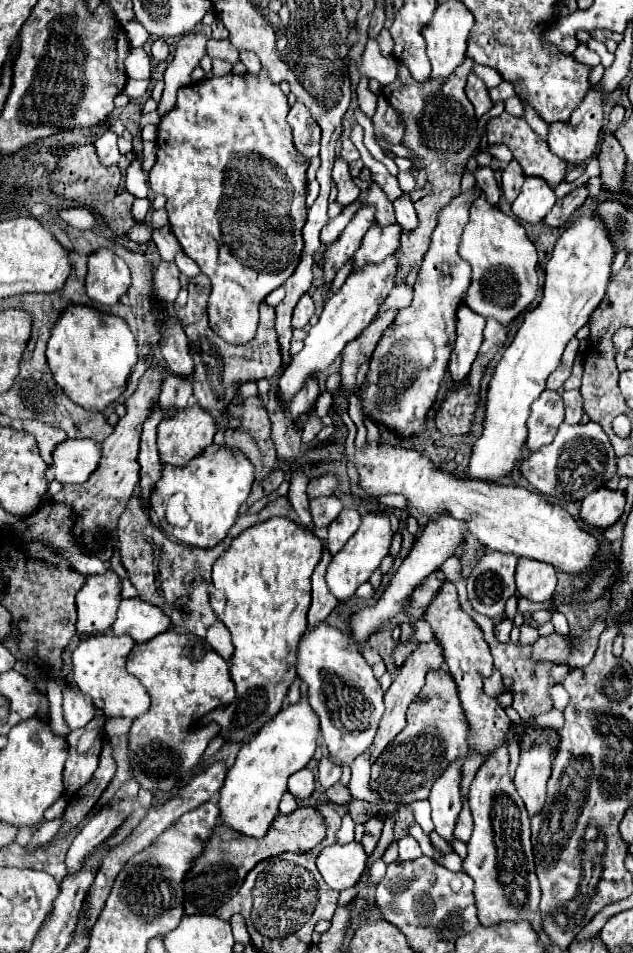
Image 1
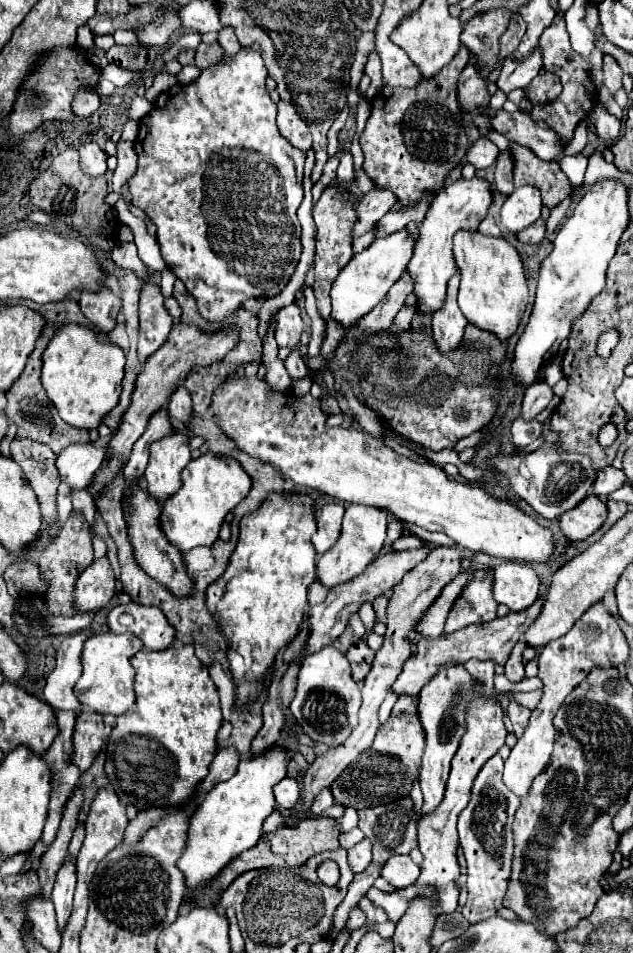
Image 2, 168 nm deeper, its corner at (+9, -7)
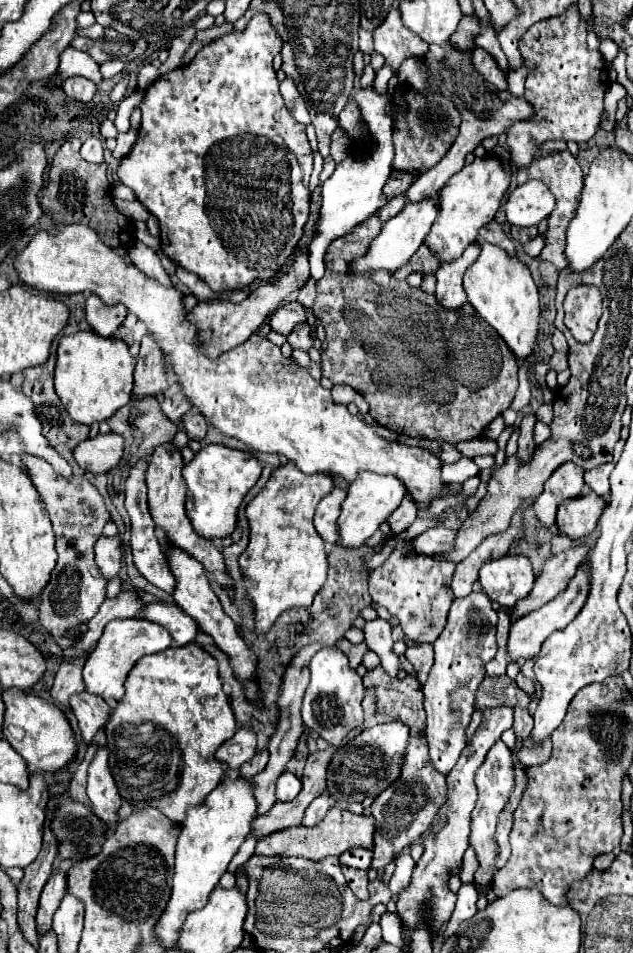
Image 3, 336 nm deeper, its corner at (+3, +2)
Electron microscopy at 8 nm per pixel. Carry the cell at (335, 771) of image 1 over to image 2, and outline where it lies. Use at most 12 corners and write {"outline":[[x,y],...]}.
{"outline":[[331,791],[323,793],[315,797],[311,805],[311,817],[321,817],[333,801]]}

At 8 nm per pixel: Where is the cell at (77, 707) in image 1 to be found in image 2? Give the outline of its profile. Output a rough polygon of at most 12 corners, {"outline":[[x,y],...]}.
{"outline":[[91,631],[73,633],[57,649],[45,699],[53,709],[81,713],[73,693],[81,651]]}

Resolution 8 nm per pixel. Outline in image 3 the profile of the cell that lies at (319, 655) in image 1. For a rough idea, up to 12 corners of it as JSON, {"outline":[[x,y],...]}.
{"outline":[[339,648],[311,658],[301,714],[341,744],[363,720],[363,680]]}

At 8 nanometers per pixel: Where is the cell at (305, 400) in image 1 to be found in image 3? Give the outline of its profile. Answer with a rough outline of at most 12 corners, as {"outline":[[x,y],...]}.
{"outline":[[297,326],[287,342],[291,348],[309,350],[313,346],[311,326]]}

